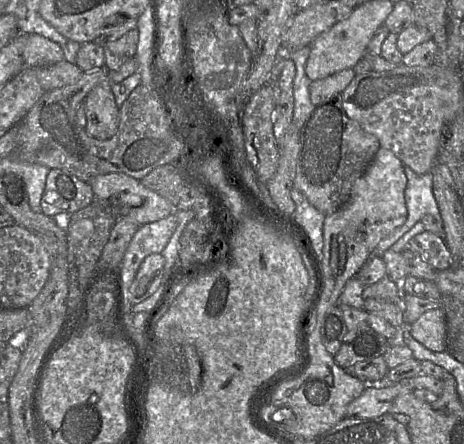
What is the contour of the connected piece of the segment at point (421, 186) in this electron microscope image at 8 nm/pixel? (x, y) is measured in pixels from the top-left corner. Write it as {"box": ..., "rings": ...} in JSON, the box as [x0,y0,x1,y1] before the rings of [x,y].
{"box":[371,166,443,257],"rings":[[[404,166],[407,177],[407,185],[404,192],[407,208],[407,218],[403,225],[382,239],[371,257],[382,257],[383,253],[408,232],[417,222],[421,221],[426,214],[432,215],[437,223],[443,223],[438,204],[433,194],[433,174],[428,172],[423,175],[416,174],[410,167]]]}

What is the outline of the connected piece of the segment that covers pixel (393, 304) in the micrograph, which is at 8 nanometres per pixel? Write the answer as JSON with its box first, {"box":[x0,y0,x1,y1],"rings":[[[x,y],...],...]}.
{"box":[363,276,405,328],"rings":[[[388,276],[380,281],[365,286],[363,291],[364,310],[384,318],[395,328],[403,324],[405,302],[400,291],[400,283],[395,283]]]}

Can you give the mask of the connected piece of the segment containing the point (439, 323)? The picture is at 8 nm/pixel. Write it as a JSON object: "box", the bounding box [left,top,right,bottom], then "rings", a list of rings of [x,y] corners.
{"box":[410,309,447,352],"rings":[[[444,309],[426,311],[410,326],[411,336],[433,352],[447,350],[447,329]]]}

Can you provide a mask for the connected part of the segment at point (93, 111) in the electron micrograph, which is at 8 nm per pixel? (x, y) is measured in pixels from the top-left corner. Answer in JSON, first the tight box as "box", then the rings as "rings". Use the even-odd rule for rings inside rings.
{"box":[85,81,119,140],"rings":[[[101,81],[85,97],[86,133],[98,140],[107,140],[119,126],[119,107],[111,90],[111,82]]]}

